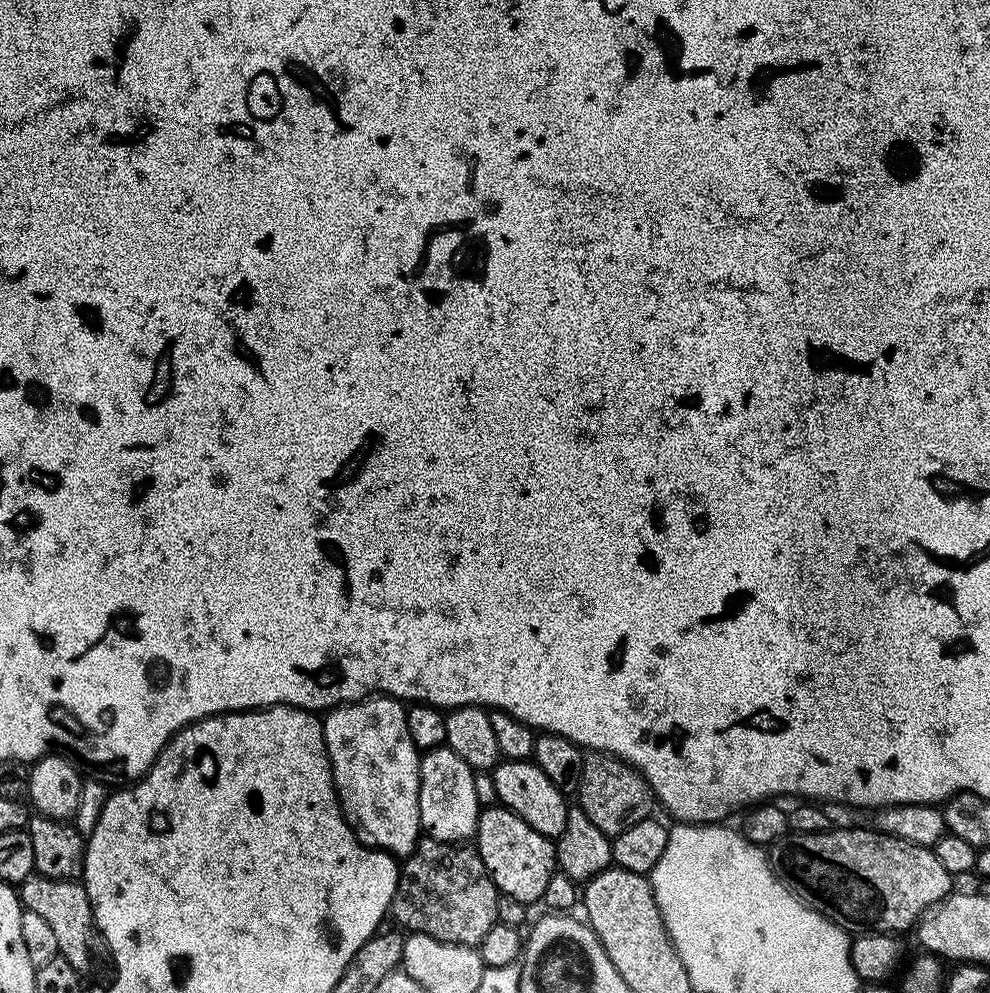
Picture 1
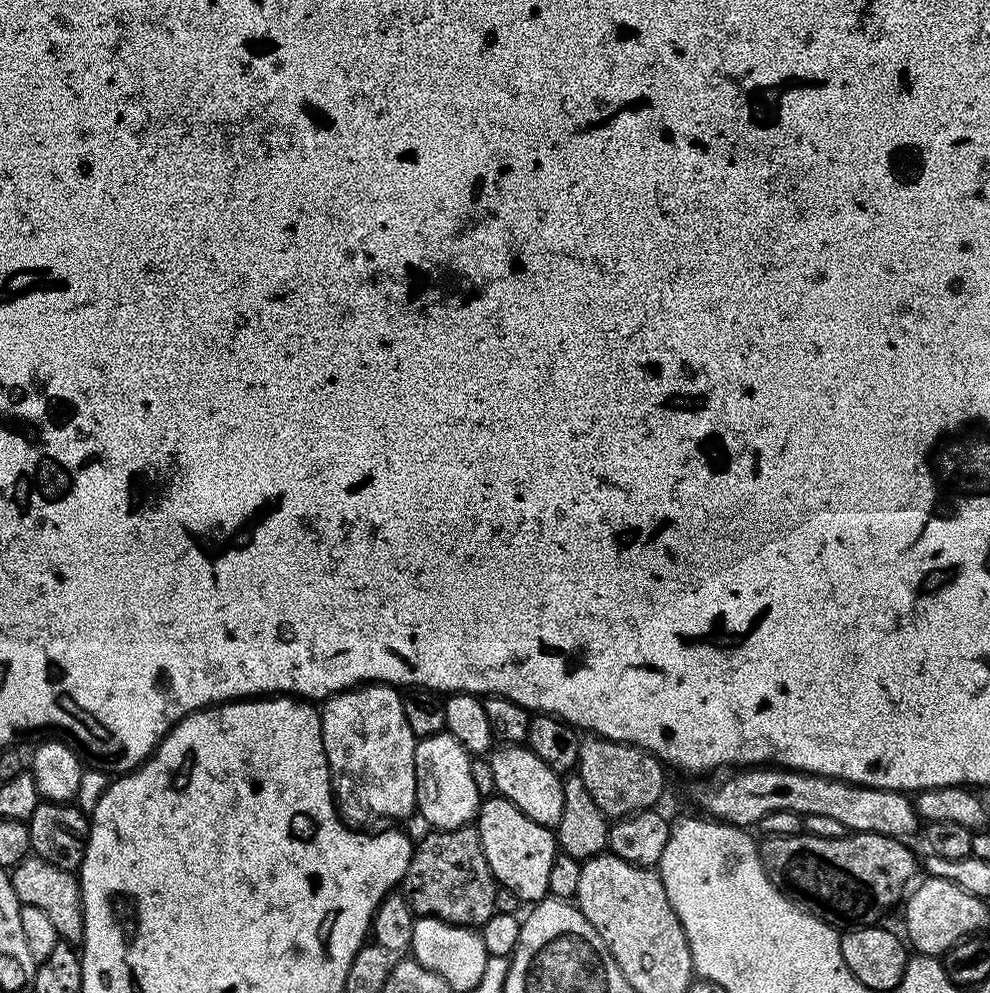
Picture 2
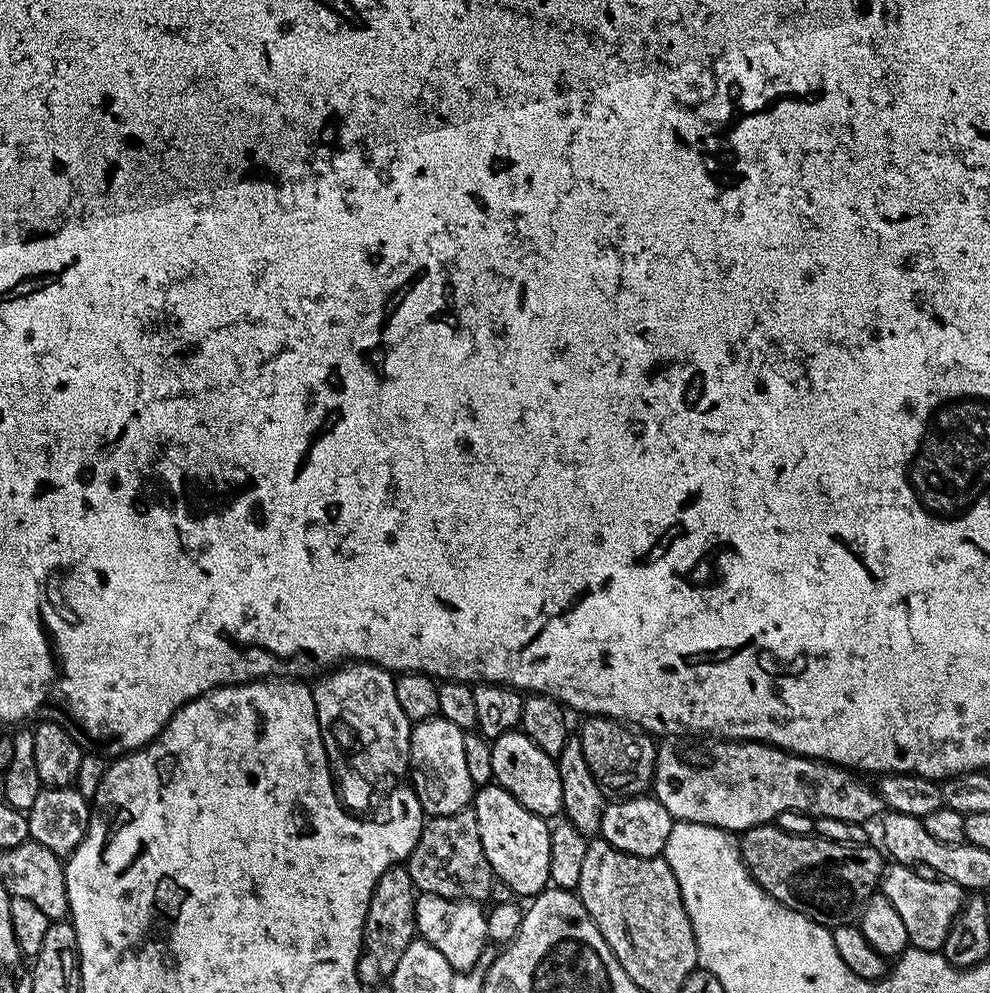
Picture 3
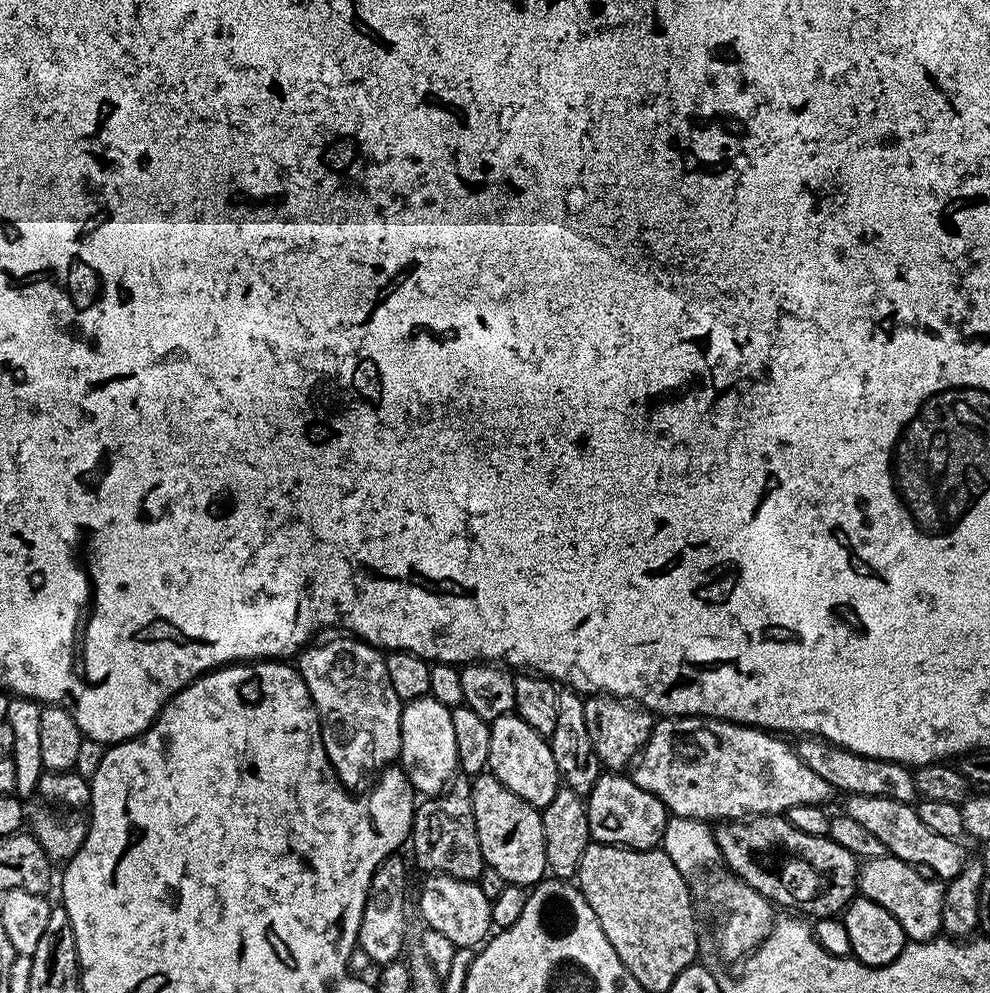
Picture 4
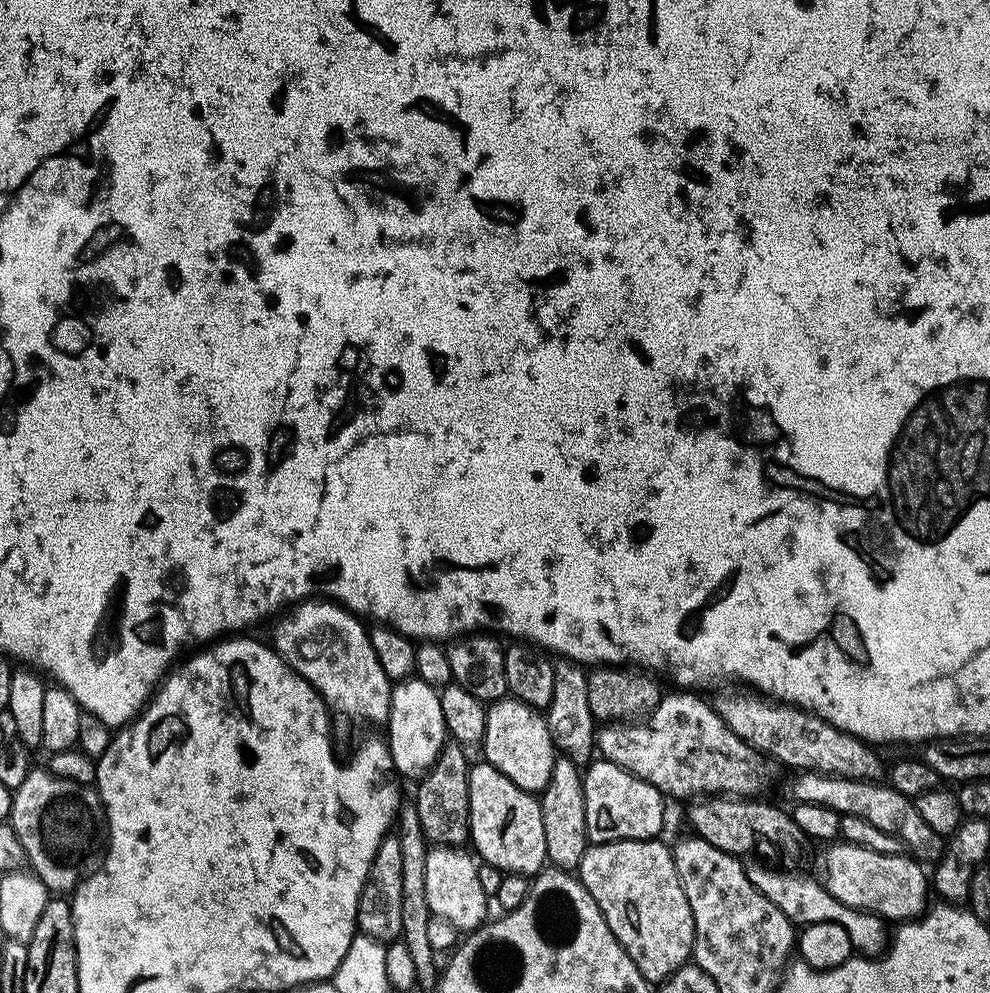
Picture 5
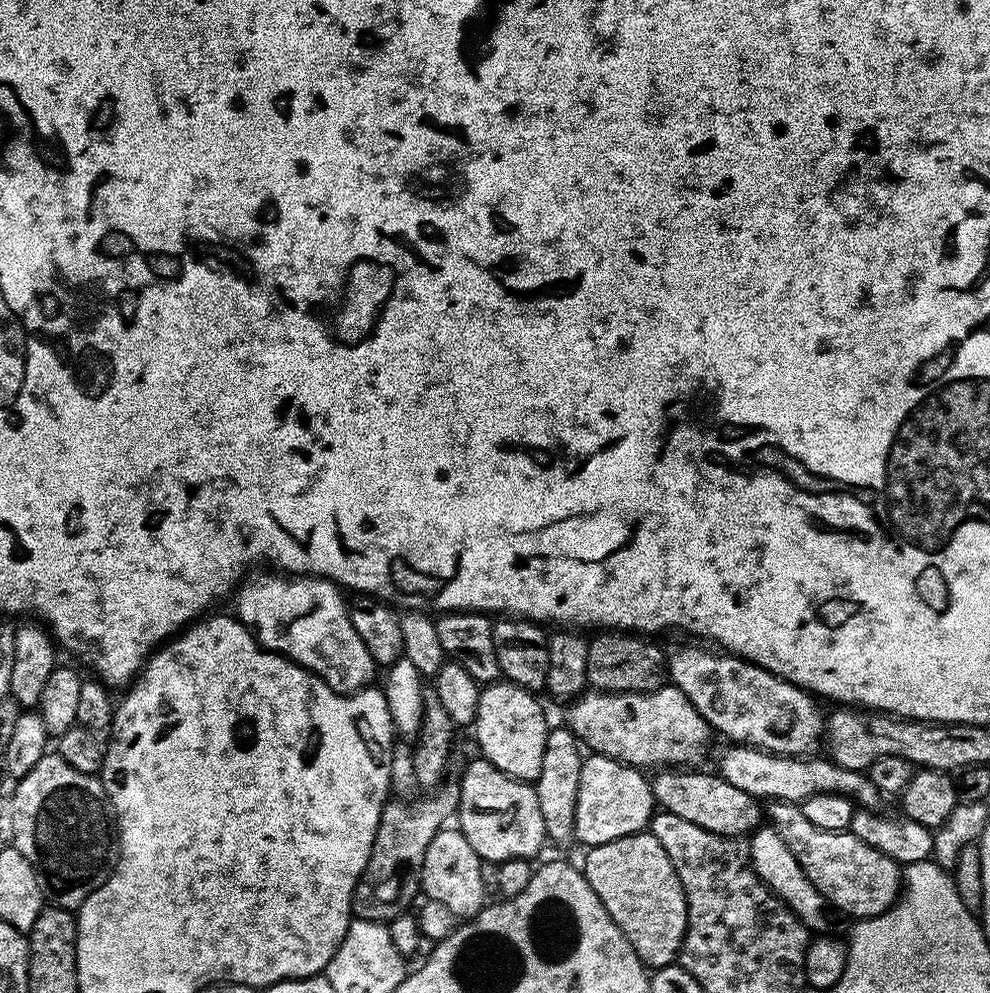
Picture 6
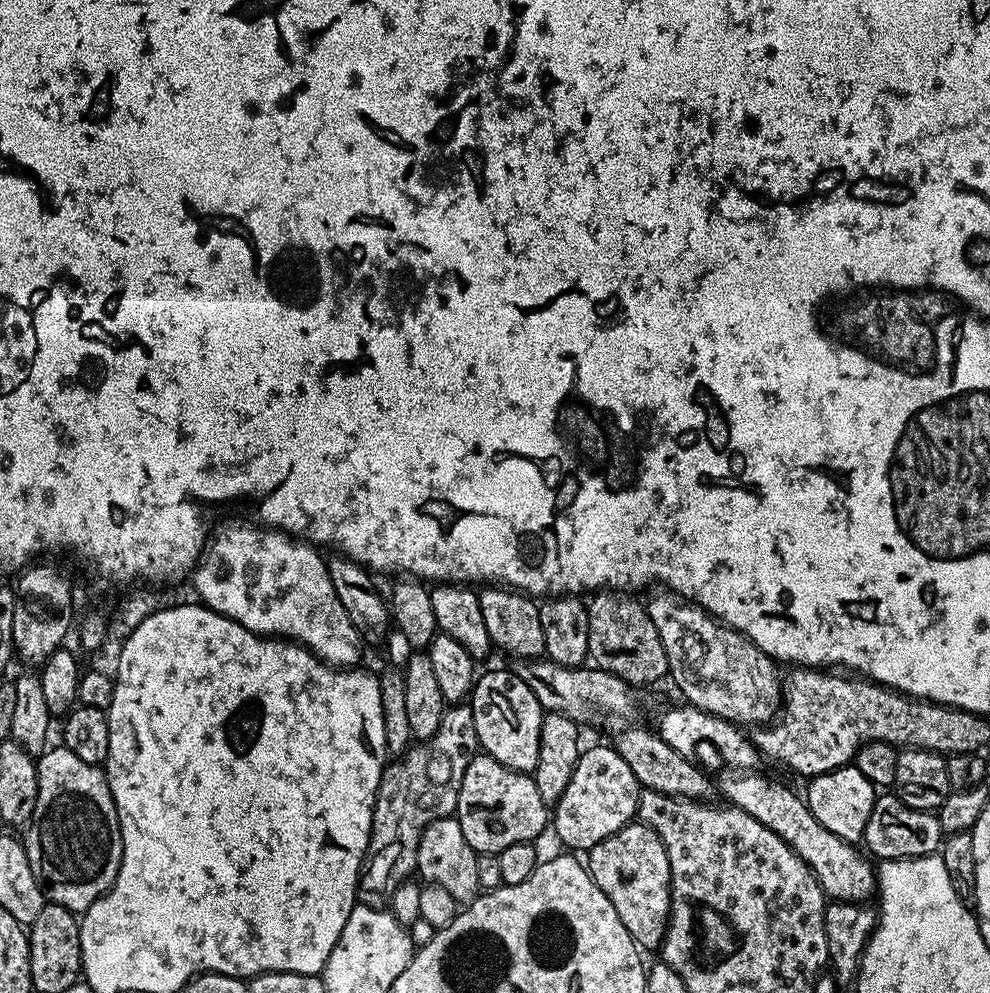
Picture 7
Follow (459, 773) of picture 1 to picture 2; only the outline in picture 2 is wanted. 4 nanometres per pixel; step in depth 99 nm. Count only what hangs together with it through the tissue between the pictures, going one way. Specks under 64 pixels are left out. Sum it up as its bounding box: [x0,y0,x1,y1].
[414,730,482,830]

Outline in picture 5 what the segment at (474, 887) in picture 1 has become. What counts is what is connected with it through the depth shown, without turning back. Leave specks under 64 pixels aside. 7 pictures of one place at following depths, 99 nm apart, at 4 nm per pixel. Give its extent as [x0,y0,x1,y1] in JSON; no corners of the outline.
[414,742,470,846]

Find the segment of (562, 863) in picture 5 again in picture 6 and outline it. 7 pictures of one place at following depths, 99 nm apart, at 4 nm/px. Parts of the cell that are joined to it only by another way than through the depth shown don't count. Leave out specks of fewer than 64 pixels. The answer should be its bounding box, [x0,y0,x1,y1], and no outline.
[534,727,586,844]

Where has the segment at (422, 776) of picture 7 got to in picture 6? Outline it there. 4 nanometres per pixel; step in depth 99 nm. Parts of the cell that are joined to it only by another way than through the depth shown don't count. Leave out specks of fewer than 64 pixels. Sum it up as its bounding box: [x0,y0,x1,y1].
[354,782,460,925]

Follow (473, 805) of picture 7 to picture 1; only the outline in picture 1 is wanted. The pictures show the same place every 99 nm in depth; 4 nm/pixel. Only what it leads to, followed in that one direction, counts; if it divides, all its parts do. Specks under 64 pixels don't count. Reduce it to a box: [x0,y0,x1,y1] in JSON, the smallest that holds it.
[474,807,557,906]

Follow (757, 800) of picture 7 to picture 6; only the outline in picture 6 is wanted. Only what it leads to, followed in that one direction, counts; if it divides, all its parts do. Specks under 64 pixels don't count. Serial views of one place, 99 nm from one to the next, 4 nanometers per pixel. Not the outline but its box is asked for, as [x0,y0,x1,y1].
[771,802,902,918]

